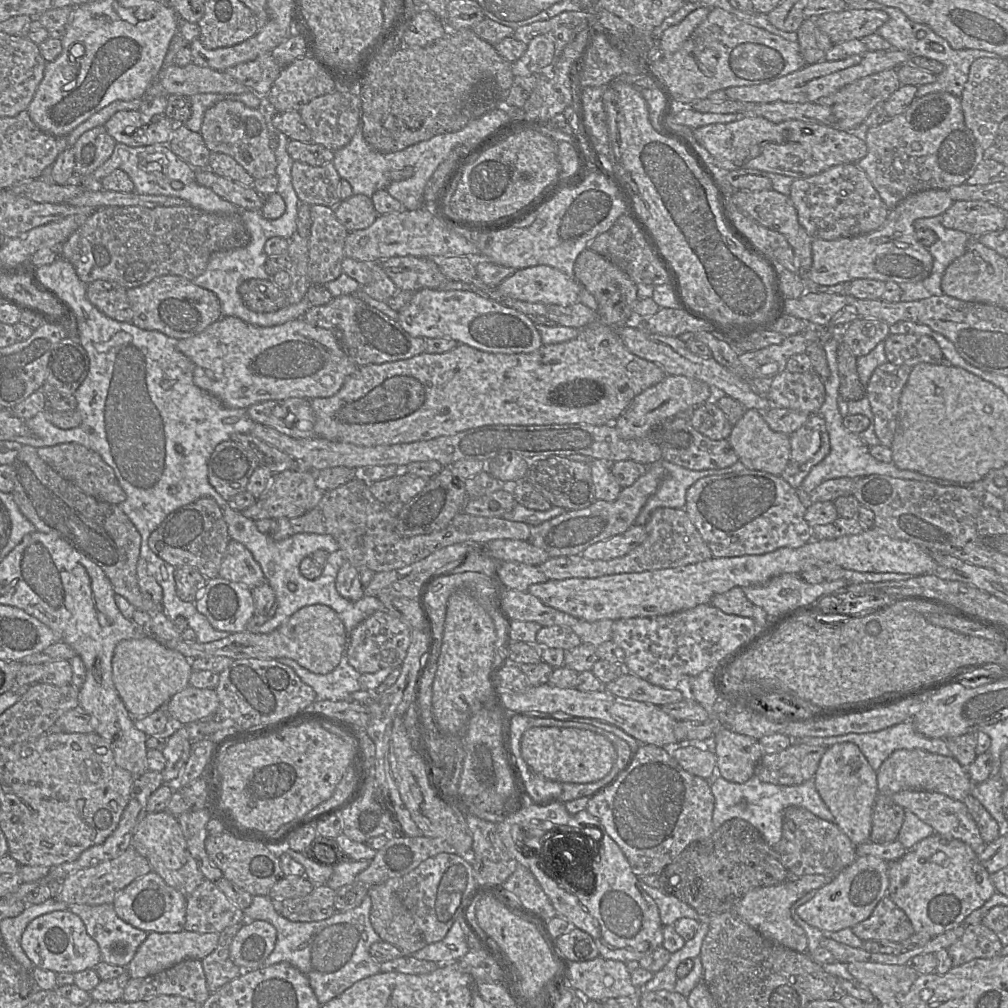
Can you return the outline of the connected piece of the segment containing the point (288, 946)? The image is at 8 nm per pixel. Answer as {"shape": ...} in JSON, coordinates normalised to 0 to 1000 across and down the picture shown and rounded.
{"shape":[[[364,887],[358,897],[353,901],[332,905],[328,910],[312,915],[291,915],[279,909],[271,900],[270,892],[266,888],[251,889],[249,898],[241,903],[243,916],[245,914],[262,913],[269,916],[275,924],[275,934],[270,945],[265,949],[261,959],[266,959],[278,954],[286,954],[307,971],[317,997],[334,989],[354,973],[365,968],[377,965],[377,955],[370,952],[366,945],[368,938],[380,934],[372,925],[367,914],[368,891]]]}

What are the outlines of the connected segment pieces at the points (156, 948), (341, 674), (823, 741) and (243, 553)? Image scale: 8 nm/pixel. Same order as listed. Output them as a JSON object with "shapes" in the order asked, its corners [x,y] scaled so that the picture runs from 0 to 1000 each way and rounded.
{"shapes":[[[[181,923],[179,925],[148,925],[138,938],[134,948],[126,958],[126,964],[132,971],[143,970],[165,962],[185,951],[200,952],[209,946],[216,938],[217,926],[195,926]]],[[[342,648],[334,662],[322,670],[310,668],[288,653],[280,652],[275,655],[289,662],[303,679],[312,684],[313,694],[353,695],[348,688],[359,683],[356,677],[358,669],[346,659]]],[[[898,715],[881,722],[875,723],[870,726],[864,727],[842,727],[833,730],[824,731],[810,731],[799,730],[796,732],[785,732],[786,738],[801,738],[801,739],[813,739],[817,741],[823,741],[830,737],[844,736],[852,741],[855,748],[858,750],[863,760],[867,765],[871,765],[874,758],[888,745],[892,743],[914,743],[923,747],[932,748],[935,750],[945,751],[944,746],[941,744],[938,733],[934,732],[920,732],[916,728],[909,725],[904,715]]],[[[228,536],[221,553],[217,572],[251,584],[264,576],[258,561],[238,538]]]]}

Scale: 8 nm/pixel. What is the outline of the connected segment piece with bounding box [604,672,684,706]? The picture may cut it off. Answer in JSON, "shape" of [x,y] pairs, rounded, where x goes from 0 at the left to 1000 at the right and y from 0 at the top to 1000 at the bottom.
{"shape":[[[620,667],[599,680],[599,684],[617,692],[647,697],[652,700],[674,696],[679,692],[679,688],[675,684],[662,684],[649,680],[625,667]]]}

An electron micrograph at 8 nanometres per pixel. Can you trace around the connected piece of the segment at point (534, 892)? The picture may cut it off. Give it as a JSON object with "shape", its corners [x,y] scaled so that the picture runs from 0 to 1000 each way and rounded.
{"shape":[[[514,857],[512,863],[504,870],[504,872],[497,879],[499,881],[496,884],[501,888],[502,892],[515,898],[519,903],[531,907],[542,915],[544,915],[544,913],[548,912],[549,910],[553,909],[551,901],[549,900],[544,889],[539,884],[530,868],[525,862],[518,859],[517,857]]]}

